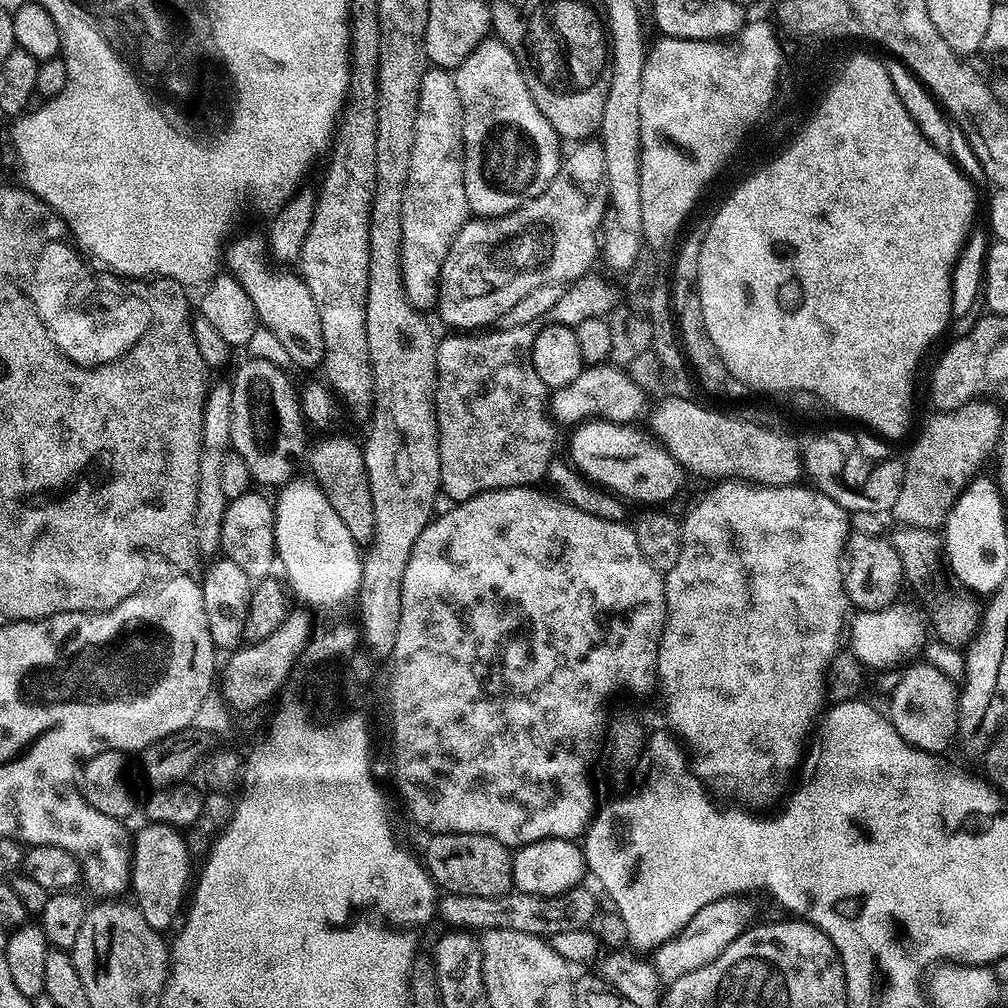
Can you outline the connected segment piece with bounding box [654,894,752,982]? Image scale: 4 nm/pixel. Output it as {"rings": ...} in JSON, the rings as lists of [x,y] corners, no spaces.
{"rings":[[[726,895],[720,900],[710,902],[690,918],[688,925],[659,948],[655,949],[656,972],[667,982],[675,982],[683,976],[689,976],[694,970],[709,964],[730,942],[734,942],[749,927],[748,919],[752,916],[752,908],[739,895]]]}

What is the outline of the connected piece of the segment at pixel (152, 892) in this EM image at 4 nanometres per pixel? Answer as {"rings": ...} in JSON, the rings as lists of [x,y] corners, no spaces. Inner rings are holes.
{"rings":[[[148,822],[145,823],[145,828],[141,830],[137,836],[134,836],[134,843],[131,845],[130,848],[130,855],[132,858],[132,879],[130,881],[130,888],[131,891],[134,893],[136,891],[136,900],[135,903],[138,905],[140,910],[140,916],[150,925],[151,928],[155,928],[157,930],[165,930],[164,928],[168,928],[171,926],[172,923],[176,920],[176,911],[180,908],[180,903],[185,903],[186,900],[186,893],[189,891],[190,888],[190,880],[188,884],[188,844],[186,841],[183,840],[181,833],[177,831],[177,829],[173,828],[171,824],[167,822]]]}

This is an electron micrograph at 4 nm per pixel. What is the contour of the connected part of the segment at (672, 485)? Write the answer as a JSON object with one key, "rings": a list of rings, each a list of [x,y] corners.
{"rings":[[[588,418],[571,429],[573,432],[568,440],[568,450],[572,454],[572,462],[582,472],[586,471],[592,478],[600,475],[605,489],[619,497],[626,496],[636,500],[660,500],[674,495],[683,486],[686,469],[664,447],[655,443],[648,444],[636,428],[604,419],[606,418]]]}

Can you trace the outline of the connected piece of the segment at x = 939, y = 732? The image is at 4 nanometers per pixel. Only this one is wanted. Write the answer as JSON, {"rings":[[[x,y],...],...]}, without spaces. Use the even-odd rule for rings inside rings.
{"rings":[[[935,663],[932,664],[912,664],[904,673],[899,673],[895,686],[890,689],[892,701],[886,707],[886,715],[891,720],[894,730],[898,730],[898,734],[902,734],[902,738],[906,742],[910,742],[915,748],[921,748],[927,752],[937,754],[943,753],[944,747],[952,740],[952,735],[957,735],[958,729],[958,695],[957,685],[954,683],[953,677],[947,676]]]}

